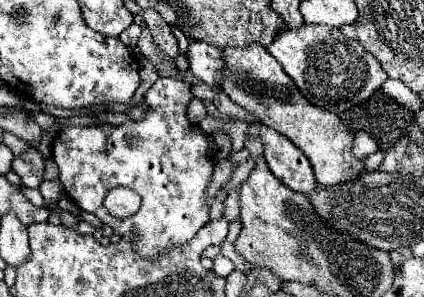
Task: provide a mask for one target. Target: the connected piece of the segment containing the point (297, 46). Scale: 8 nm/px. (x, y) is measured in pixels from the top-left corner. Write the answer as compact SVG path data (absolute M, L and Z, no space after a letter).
M303 25L291 31L279 31L271 43L269 53L281 63L283 71L295 81L299 91L313 105L333 113L343 113L367 101L387 79L371 53L367 53L357 41L347 39L335 27Z

